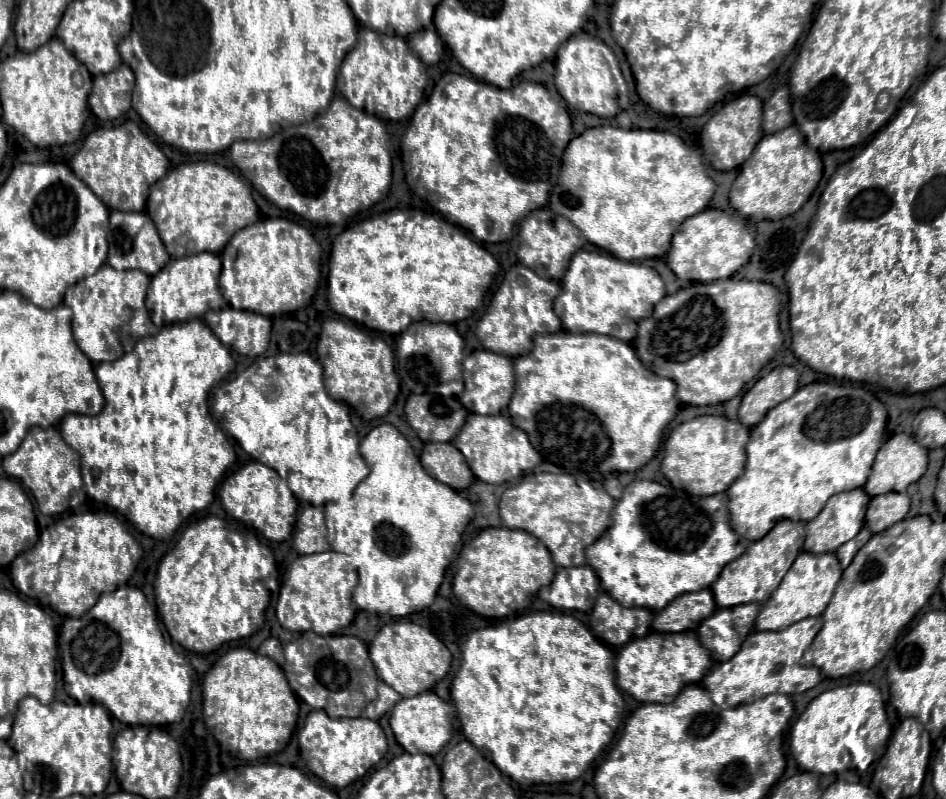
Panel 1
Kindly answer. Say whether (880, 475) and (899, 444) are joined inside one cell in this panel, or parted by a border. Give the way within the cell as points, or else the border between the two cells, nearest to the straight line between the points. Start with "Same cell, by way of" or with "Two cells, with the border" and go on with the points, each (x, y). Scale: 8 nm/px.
Same cell, by way of (889, 453)

